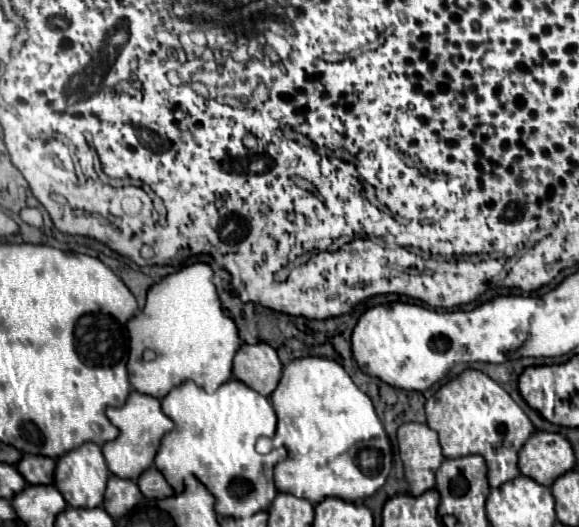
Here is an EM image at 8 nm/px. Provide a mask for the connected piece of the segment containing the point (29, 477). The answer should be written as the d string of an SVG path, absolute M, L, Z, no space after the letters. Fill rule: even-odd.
M25 454L17 462L17 470L29 484L53 484L55 460L47 458L47 456Z

